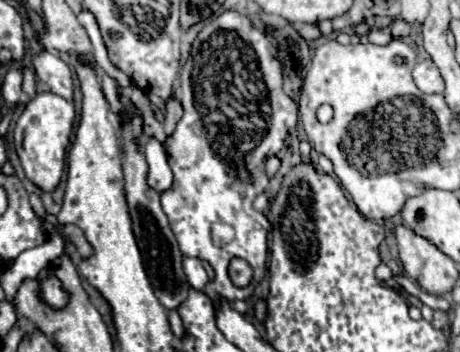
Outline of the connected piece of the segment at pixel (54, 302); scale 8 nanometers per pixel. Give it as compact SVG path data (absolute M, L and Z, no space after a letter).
M48 268L40 272L38 280L42 280L42 302L54 306L54 308L62 308L68 302L68 294L62 290L62 284L48 276Z

